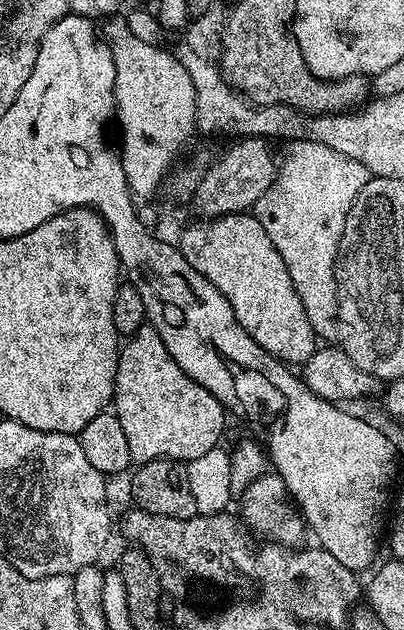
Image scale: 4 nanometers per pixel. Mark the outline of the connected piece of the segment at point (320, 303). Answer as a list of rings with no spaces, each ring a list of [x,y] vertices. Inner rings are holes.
[[[294,140],[287,145],[288,153],[284,160],[279,161],[276,169],[276,180],[258,198],[254,215],[258,222],[265,227],[270,241],[282,256],[289,271],[293,286],[296,287],[298,298],[301,299],[306,317],[310,320],[317,337],[324,338],[337,331],[338,321],[338,294],[336,293],[336,279],[334,278],[334,266],[336,264],[336,247],[340,245],[340,239],[346,226],[346,218],[350,214],[352,200],[366,186],[370,173],[362,162],[354,158],[346,158],[346,154],[338,154],[338,150],[330,150],[330,146],[322,146],[322,142],[310,142],[309,140]]]

